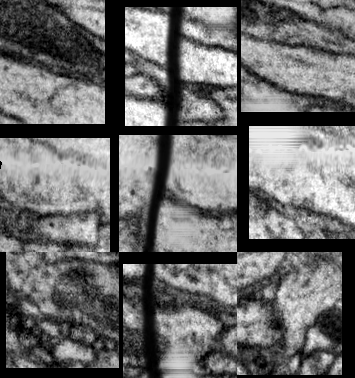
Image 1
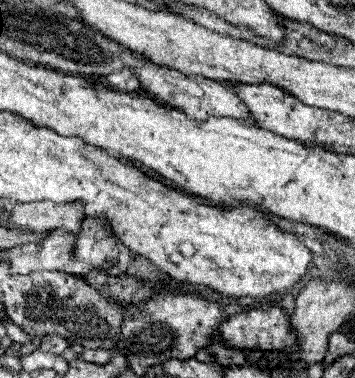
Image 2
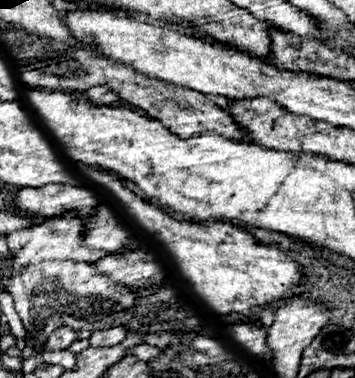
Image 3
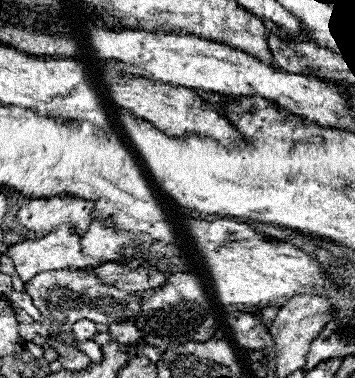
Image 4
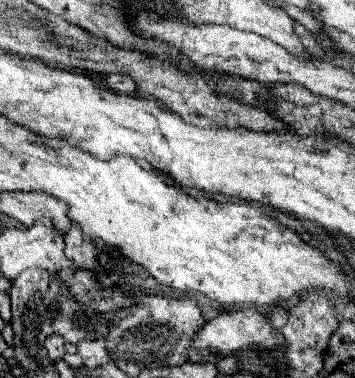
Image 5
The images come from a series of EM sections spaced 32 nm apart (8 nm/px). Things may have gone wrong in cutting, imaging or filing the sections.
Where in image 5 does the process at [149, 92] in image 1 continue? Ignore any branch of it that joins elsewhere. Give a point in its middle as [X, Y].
[119, 83]

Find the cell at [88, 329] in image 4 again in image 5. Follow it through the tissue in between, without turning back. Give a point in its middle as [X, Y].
[55, 344]

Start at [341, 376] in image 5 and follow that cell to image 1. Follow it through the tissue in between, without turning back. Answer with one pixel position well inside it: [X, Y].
[314, 367]

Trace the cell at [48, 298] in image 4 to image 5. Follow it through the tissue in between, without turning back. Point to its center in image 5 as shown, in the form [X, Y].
[41, 303]

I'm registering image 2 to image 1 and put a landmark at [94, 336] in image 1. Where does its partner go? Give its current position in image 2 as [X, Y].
[65, 344]

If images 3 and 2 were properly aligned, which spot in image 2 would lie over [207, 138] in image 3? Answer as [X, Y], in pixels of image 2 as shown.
[222, 122]

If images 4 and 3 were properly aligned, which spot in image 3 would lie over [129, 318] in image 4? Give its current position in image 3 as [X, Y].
[113, 319]

